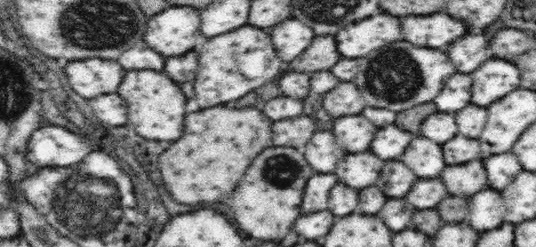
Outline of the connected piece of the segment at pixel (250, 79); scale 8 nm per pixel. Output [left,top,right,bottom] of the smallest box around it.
[194,26,288,108]

